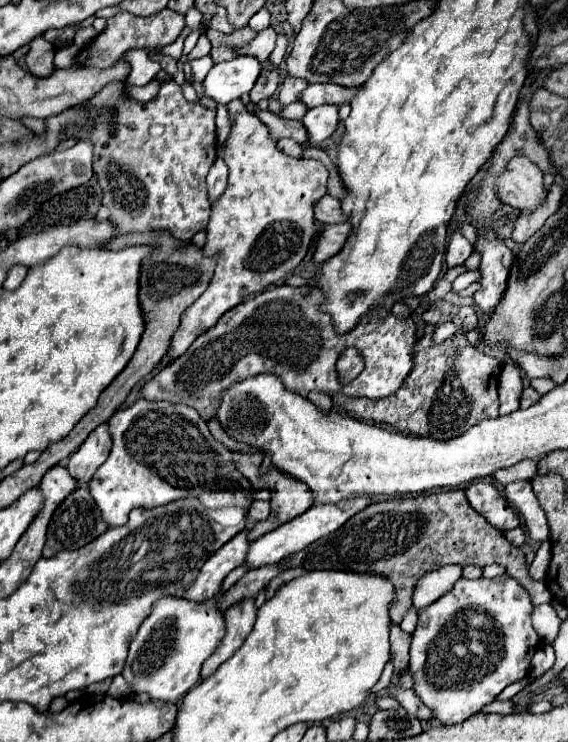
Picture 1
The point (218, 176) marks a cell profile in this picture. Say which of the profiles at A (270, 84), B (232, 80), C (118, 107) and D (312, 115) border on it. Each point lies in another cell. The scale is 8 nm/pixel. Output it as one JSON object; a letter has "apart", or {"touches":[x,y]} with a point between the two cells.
{"A":"apart","B":"apart","C":{"touches":[206,183]},"D":"apart"}

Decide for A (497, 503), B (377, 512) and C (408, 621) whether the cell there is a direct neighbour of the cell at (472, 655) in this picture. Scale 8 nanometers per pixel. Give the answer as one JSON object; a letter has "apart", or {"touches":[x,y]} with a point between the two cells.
{"A":"apart","B":{"touches":[523,585]},"C":{"touches":[416,622]}}

